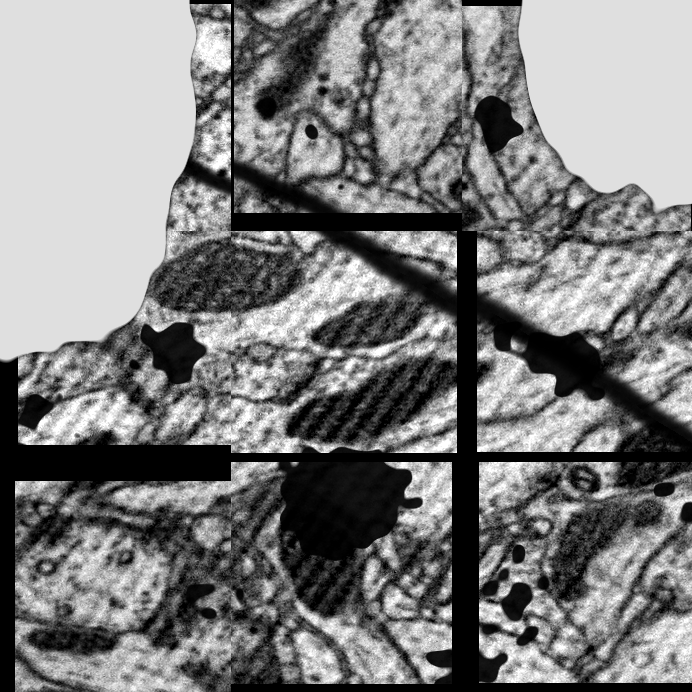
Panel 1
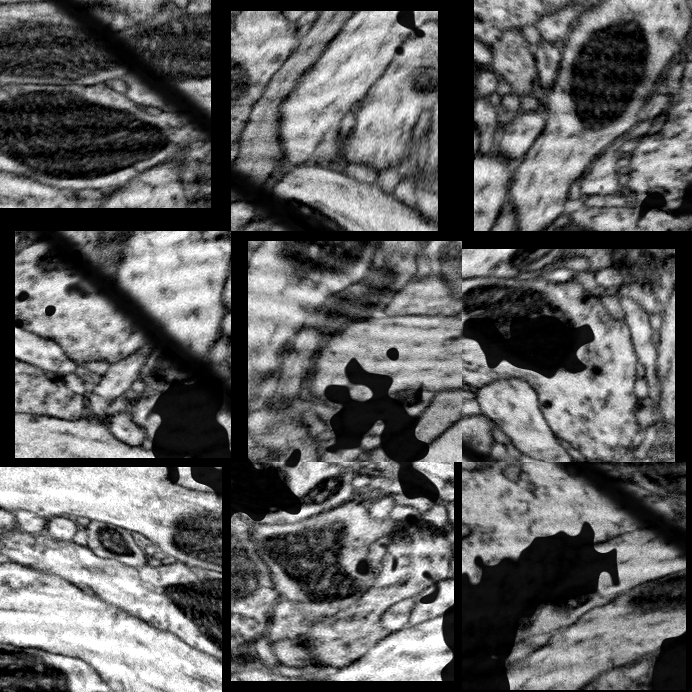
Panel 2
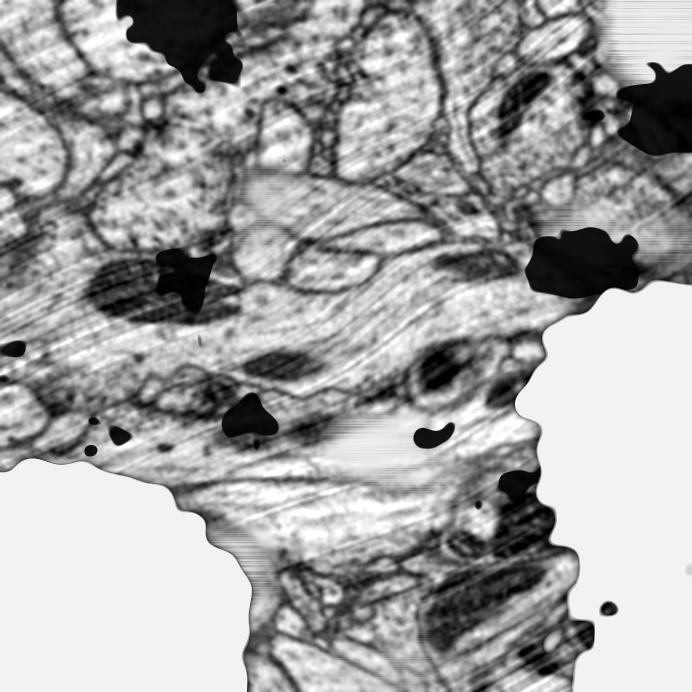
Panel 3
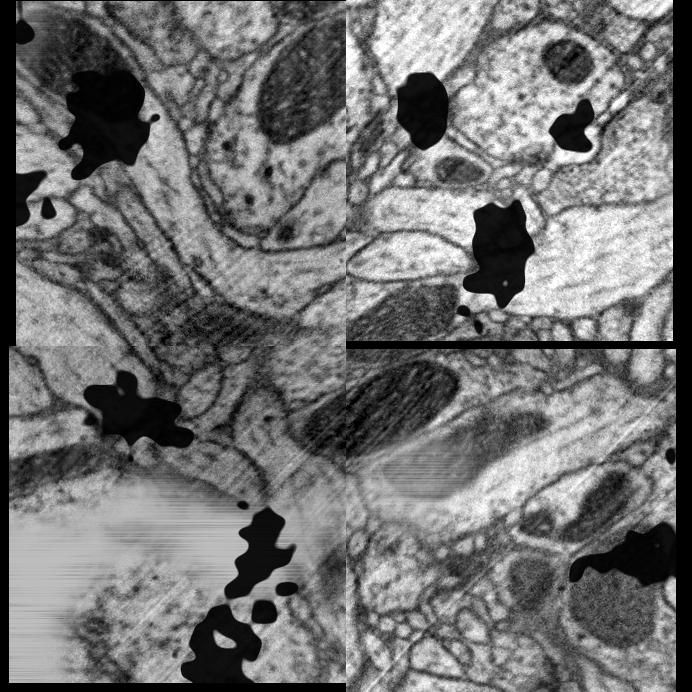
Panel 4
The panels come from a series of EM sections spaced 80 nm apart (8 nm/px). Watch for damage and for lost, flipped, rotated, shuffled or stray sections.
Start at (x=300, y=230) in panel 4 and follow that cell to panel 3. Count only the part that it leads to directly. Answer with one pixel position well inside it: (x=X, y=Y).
(x=286, y=145)

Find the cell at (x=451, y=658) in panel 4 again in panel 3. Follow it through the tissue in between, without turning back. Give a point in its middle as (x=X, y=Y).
(x=373, y=660)

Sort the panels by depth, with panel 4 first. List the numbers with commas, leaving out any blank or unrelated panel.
4, 2, 1, 3

